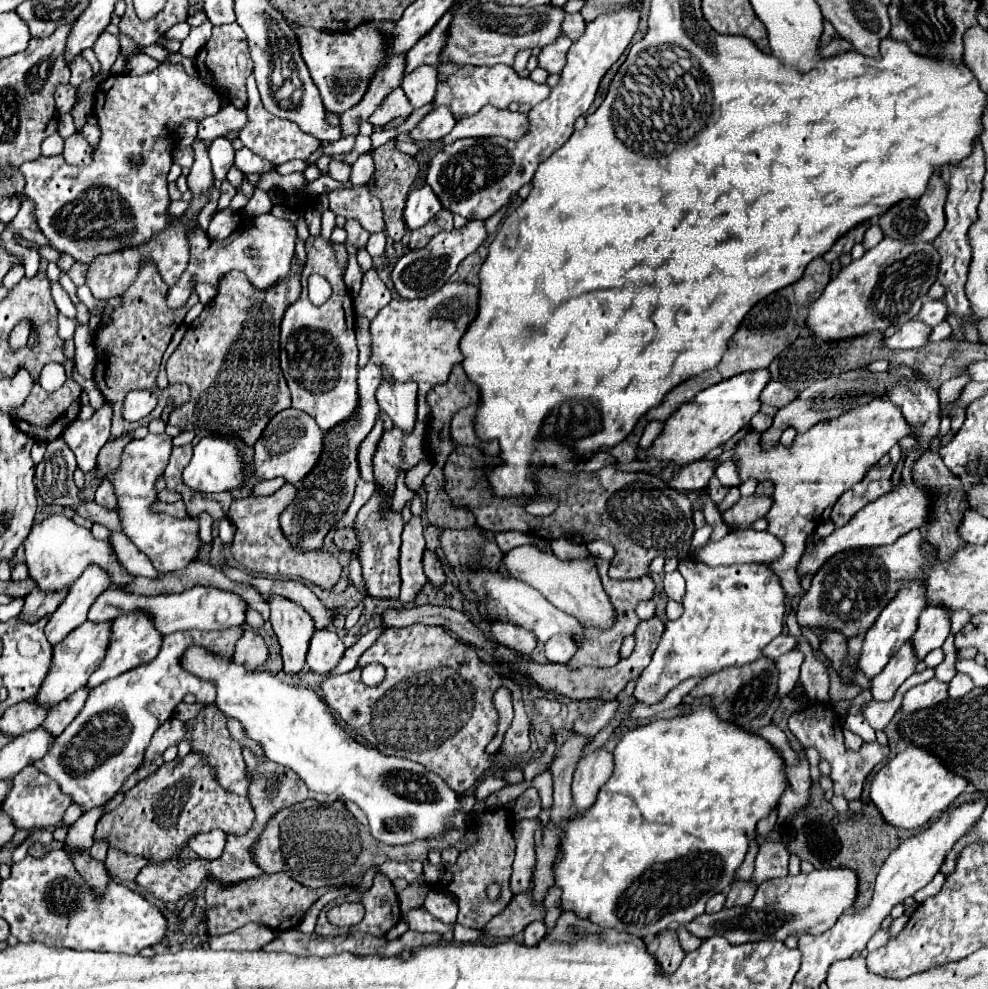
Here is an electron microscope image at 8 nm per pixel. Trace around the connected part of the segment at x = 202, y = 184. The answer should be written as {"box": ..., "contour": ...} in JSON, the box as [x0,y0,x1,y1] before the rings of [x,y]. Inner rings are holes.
{"box":[184,138,214,222],"contour":[[[196,138],[192,148],[194,148],[194,164],[192,164],[190,174],[188,174],[188,188],[194,192],[194,198],[192,198],[192,206],[184,214],[184,222],[198,216],[202,206],[208,202],[208,190],[214,184],[214,176],[212,176],[212,170],[210,170],[208,148],[204,146],[204,140]]]}

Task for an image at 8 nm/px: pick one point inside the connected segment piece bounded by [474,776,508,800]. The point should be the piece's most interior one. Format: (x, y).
(490, 784)

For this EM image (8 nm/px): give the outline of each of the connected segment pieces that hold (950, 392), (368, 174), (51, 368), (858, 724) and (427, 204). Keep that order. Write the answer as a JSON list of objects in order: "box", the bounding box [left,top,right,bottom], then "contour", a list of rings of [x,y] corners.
[{"box":[938,374,970,402],"contour":[[[962,374],[958,378],[950,378],[946,380],[940,388],[938,388],[938,394],[940,394],[940,402],[954,402],[960,394],[960,390],[970,382],[970,376],[968,374]]]},{"box":[349,152,374,185],"contour":[[[366,152],[359,156],[353,164],[349,181],[353,185],[366,185],[373,176],[374,162],[371,152]]]},{"box":[38,363,66,392],"contour":[[[49,363],[41,371],[38,382],[45,390],[54,392],[59,389],[66,381],[66,373],[63,366],[59,363]]]},{"box":[844,714,876,738],"contour":[[[848,714],[844,718],[844,728],[852,730],[854,734],[862,736],[862,738],[876,738],[874,730],[868,726],[868,722],[862,718],[862,716],[854,716],[854,714]]]},{"box":[404,182,442,230],"contour":[[[424,182],[424,186],[420,188],[412,188],[406,200],[406,208],[404,208],[404,220],[406,220],[408,230],[424,226],[432,216],[436,216],[440,208],[442,204],[436,198],[436,192],[428,188],[428,182]]]}]

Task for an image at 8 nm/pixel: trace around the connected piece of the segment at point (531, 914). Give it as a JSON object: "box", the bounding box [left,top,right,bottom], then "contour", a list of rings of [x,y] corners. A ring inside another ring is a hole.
{"box":[486,894,546,938],"contour":[[[518,894],[514,900],[508,904],[504,912],[494,916],[492,922],[486,924],[486,934],[496,936],[496,938],[510,938],[522,932],[530,922],[534,920],[544,920],[546,918],[546,906],[544,904],[534,904],[532,906],[532,896],[530,894]]]}

